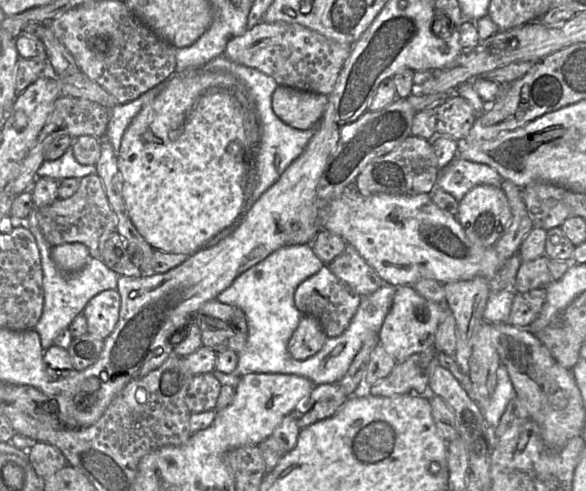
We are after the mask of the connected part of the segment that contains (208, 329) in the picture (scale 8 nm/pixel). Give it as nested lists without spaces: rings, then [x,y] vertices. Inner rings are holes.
[[[210,300],[199,308],[192,322],[201,331],[202,346],[216,354],[227,350],[238,354],[245,347],[247,321],[238,307]]]

